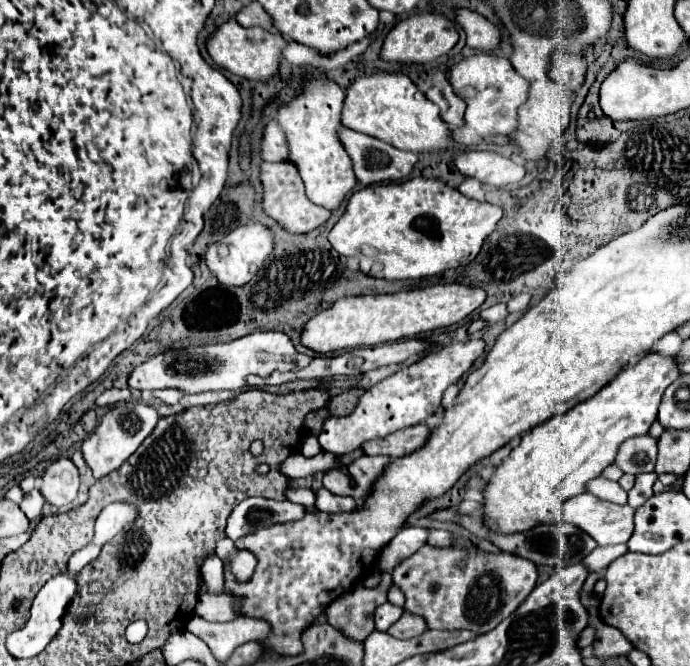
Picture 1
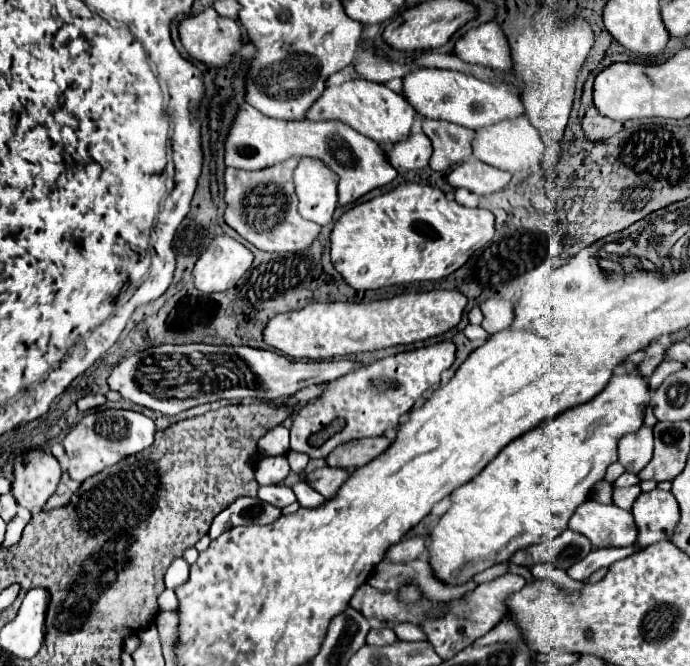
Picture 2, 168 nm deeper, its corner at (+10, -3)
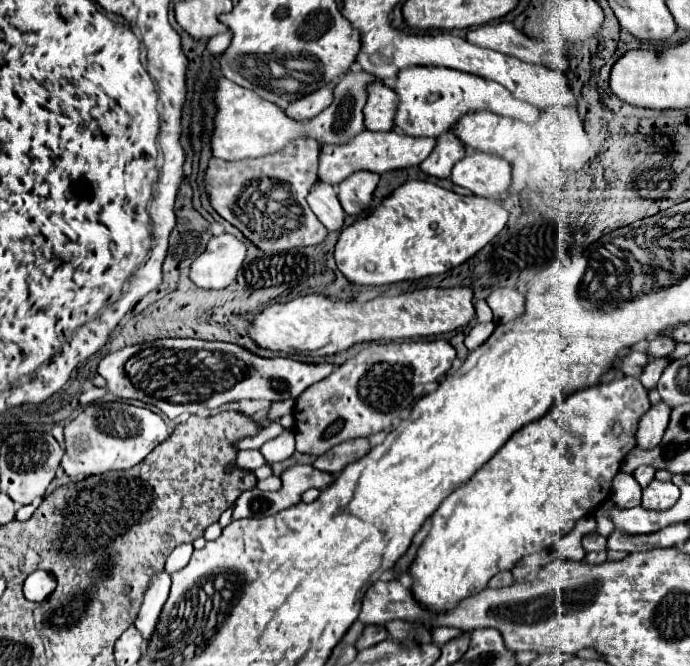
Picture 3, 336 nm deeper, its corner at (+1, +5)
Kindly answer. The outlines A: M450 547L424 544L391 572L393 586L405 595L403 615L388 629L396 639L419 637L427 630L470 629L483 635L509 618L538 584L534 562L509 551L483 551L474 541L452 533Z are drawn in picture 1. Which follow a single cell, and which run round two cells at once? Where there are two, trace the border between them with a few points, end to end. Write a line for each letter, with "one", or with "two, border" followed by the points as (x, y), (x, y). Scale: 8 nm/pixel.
A: two, border (405, 611), (408, 610), (411, 613), (419, 614), (425, 620), (428, 629)

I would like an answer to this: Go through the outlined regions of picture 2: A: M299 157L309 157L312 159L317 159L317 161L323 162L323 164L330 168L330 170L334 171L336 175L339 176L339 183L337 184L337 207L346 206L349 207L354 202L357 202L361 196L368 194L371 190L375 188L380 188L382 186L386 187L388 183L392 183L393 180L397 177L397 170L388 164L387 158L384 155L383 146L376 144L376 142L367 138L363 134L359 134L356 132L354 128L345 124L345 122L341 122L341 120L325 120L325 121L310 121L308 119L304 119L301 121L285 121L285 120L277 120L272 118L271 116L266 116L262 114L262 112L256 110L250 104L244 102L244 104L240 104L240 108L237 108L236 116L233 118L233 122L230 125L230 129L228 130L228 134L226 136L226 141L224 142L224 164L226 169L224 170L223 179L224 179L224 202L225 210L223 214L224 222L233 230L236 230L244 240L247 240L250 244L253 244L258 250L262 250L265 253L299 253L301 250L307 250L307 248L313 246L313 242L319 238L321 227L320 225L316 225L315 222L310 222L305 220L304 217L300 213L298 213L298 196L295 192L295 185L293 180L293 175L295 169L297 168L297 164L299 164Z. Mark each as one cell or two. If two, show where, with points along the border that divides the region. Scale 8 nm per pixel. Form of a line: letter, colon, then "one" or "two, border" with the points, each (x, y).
A: two, border (298, 157), (291, 156), (271, 165), (252, 170), (227, 167)

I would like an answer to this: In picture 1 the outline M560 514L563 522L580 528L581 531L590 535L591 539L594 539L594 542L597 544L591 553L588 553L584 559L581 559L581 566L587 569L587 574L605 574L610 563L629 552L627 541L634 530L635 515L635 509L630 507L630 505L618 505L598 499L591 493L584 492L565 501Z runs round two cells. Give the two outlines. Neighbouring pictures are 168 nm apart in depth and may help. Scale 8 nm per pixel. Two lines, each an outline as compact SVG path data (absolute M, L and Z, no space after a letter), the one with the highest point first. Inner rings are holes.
M584 492L576 495L563 504L563 510L560 513L563 522L574 525L590 535L597 546L627 544L628 539L634 530L635 509L630 505L618 505L610 501L598 499L591 493Z
M620 543L619 545L596 546L591 553L588 553L584 559L581 559L581 566L587 569L589 573L605 574L610 563L618 559L621 555L629 552L627 544Z

